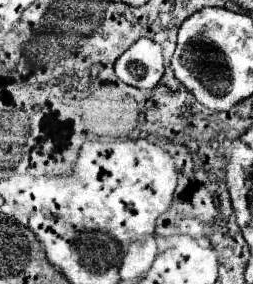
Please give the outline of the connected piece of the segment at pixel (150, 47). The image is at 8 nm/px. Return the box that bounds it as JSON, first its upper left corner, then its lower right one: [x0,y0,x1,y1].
[115,38,163,88]

